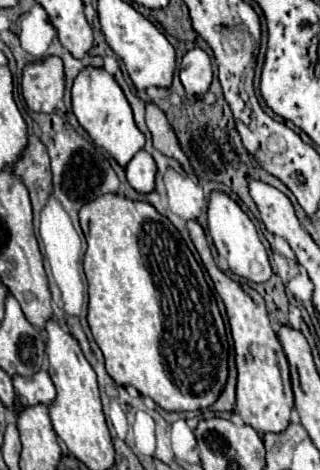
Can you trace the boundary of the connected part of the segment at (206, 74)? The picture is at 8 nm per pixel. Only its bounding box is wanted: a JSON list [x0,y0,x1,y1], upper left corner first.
[180,48,212,94]

